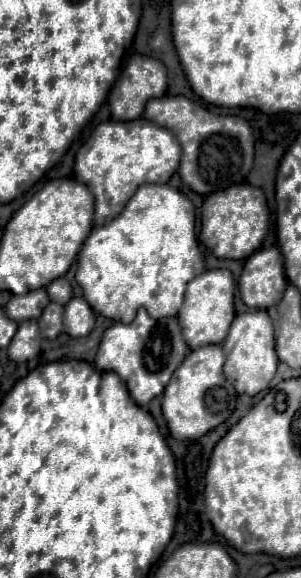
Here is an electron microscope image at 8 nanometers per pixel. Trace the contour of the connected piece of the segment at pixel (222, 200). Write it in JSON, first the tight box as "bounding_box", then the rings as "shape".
{"bounding_box":[201,184,269,260],"shape":[[[237,184],[227,190],[213,192],[201,206],[201,242],[213,256],[225,260],[245,260],[263,242],[269,226],[269,212],[265,194],[251,184]]]}

